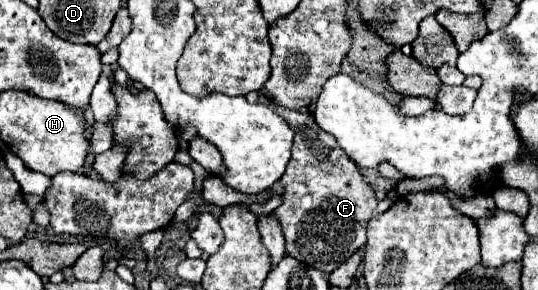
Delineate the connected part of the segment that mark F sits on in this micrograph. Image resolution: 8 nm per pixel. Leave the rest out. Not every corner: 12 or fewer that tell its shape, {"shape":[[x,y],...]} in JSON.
{"shape":[[313,116],[295,128],[273,210],[287,254],[329,274],[365,244],[377,200]]}

